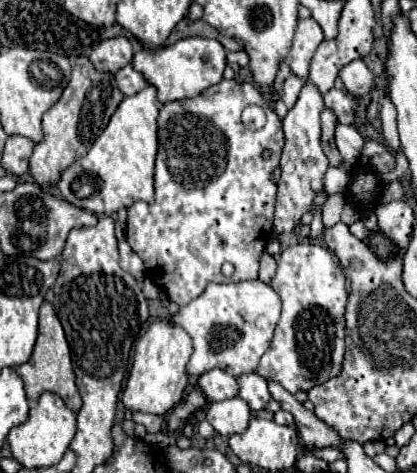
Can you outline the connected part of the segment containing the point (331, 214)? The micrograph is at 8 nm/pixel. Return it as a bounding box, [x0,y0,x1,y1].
[323,193,345,227]

